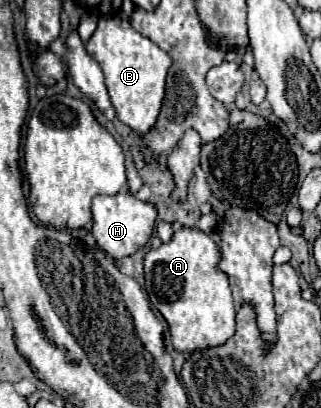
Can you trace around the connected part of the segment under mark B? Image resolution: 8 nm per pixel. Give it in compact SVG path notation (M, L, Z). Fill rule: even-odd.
M119 17L99 19L99 25L91 39L85 43L85 49L105 73L105 85L109 89L119 121L137 133L147 133L155 125L165 97L165 77L171 65L171 57L151 39L137 33L127 19Z

